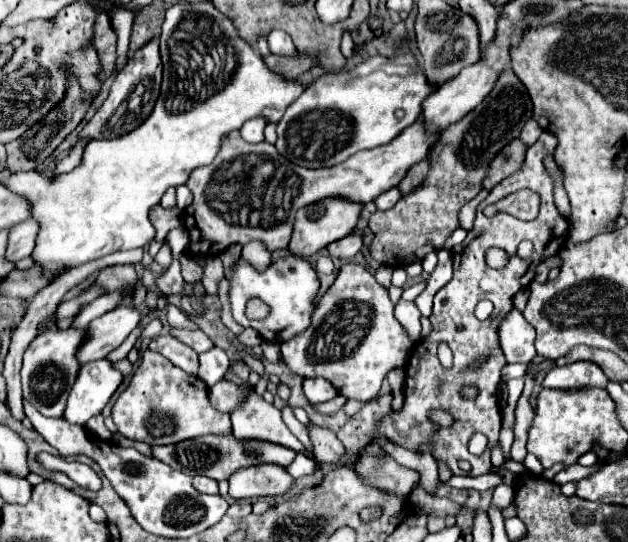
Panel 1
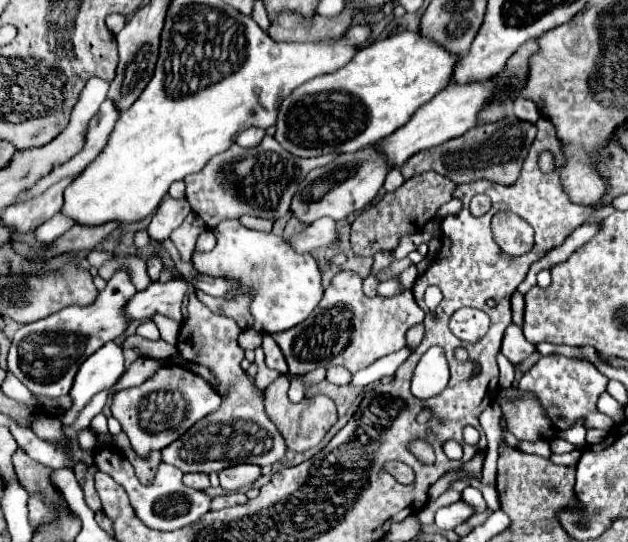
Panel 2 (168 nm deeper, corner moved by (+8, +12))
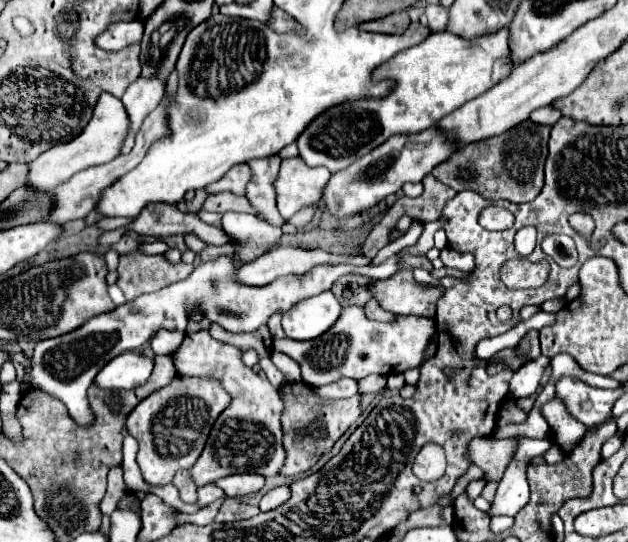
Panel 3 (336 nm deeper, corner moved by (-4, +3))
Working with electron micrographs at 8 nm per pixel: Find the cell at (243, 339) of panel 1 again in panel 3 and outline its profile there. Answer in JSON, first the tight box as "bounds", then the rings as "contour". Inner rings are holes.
{"bounds":[172,331,286,487],"contour":[[[208,331],[188,333],[182,345],[172,353],[178,375],[218,377],[224,389],[232,395],[228,409],[224,409],[224,413],[216,419],[200,459],[190,469],[198,487],[214,483],[216,479],[232,473],[258,473],[270,477],[280,471],[286,459],[282,447],[282,401],[278,389],[272,387],[270,381],[258,377],[250,367],[246,367],[240,361],[240,355],[240,349],[212,339]]]}

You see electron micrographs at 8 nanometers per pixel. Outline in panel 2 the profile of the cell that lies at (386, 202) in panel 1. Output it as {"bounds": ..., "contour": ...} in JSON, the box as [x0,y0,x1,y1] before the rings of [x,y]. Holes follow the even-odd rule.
{"bounds":[384,168,404,192],"contour":[[[394,168],[394,170],[388,172],[388,176],[386,176],[386,180],[384,180],[384,190],[386,190],[386,192],[394,192],[396,188],[402,186],[402,182],[404,182],[404,178],[402,178],[400,170]]]}

